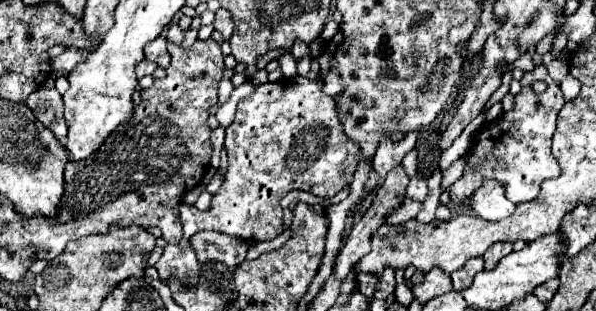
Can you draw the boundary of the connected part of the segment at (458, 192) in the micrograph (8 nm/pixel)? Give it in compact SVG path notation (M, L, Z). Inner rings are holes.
M537 65L531 73L525 73L521 79L521 93L515 97L515 107L509 113L501 113L491 125L485 125L473 139L473 145L467 153L467 167L463 177L451 187L451 201L463 203L475 189L487 181L499 181L507 197L513 203L531 201L537 197L539 187L545 179L559 177L559 163L551 153L551 137L555 133L555 121L565 105L559 85L549 77L545 65ZM533 81L545 81L547 89L541 95L531 91Z

